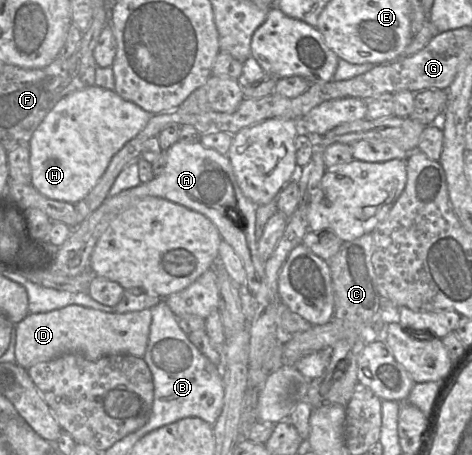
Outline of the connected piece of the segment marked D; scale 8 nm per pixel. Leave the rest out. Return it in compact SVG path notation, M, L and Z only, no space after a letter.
M72 304L46 313L29 313L16 325L16 364L28 370L33 365L65 354L80 354L90 361L110 355L143 357L149 340L151 309L107 313Z

